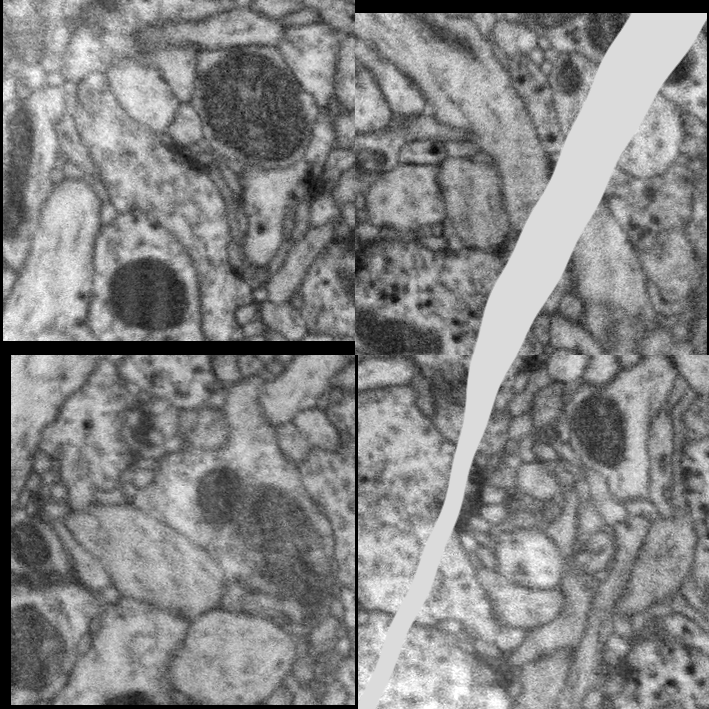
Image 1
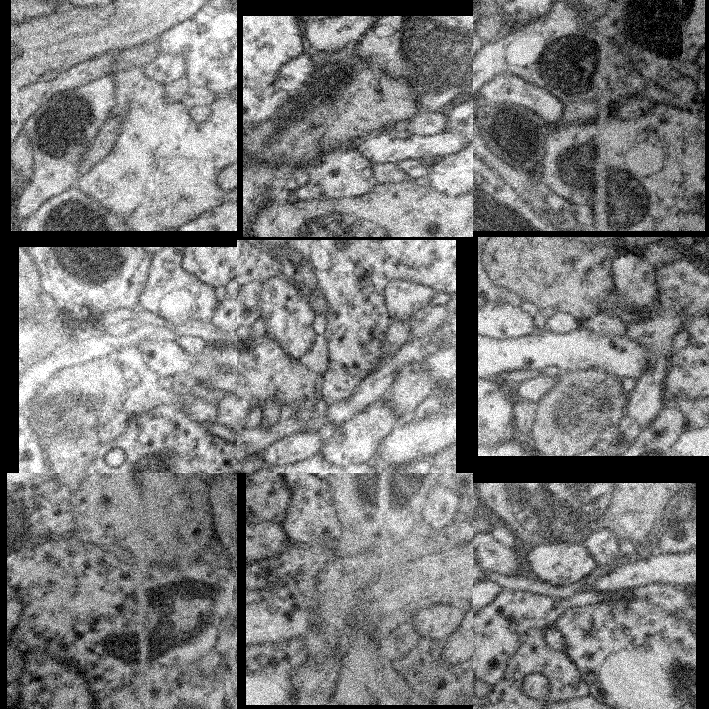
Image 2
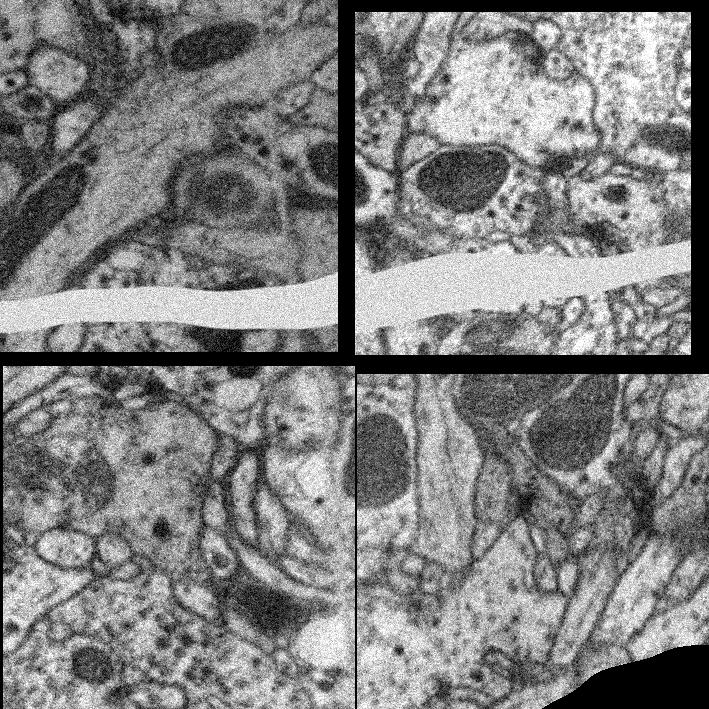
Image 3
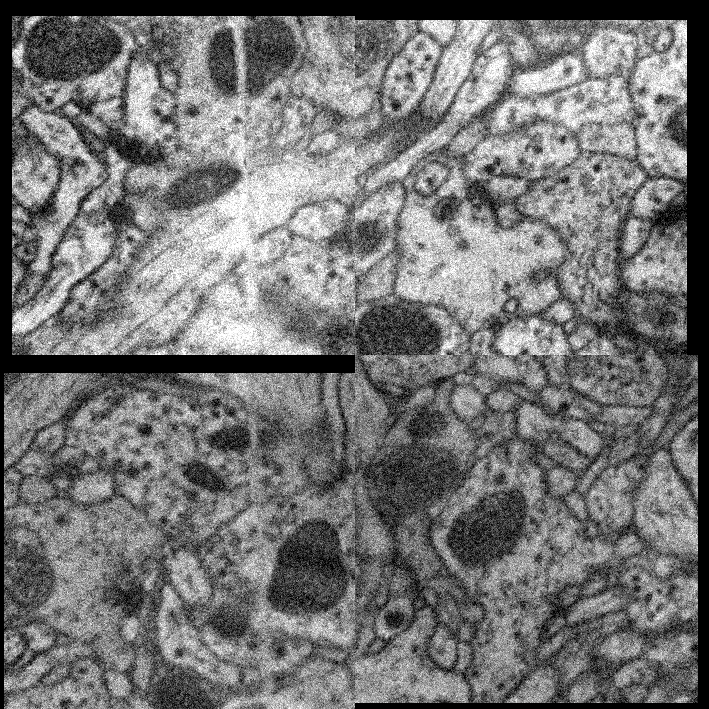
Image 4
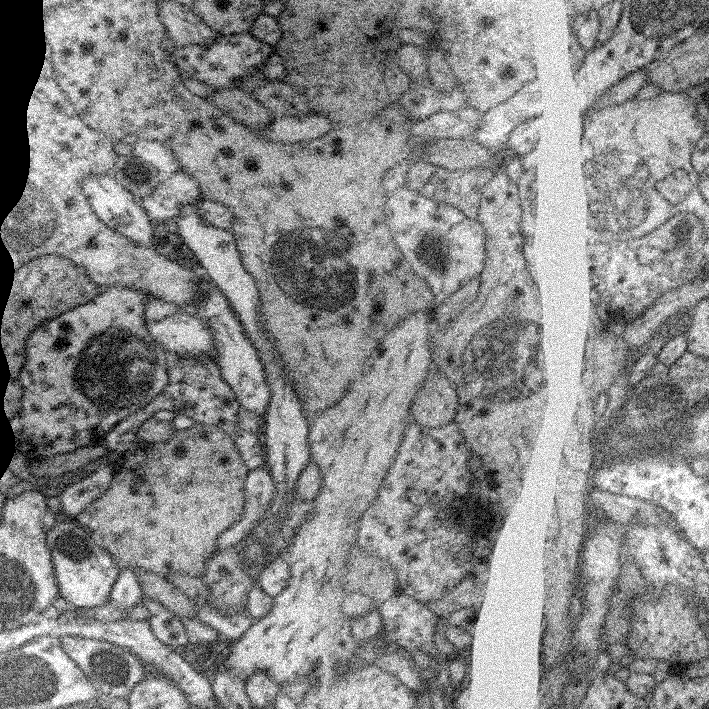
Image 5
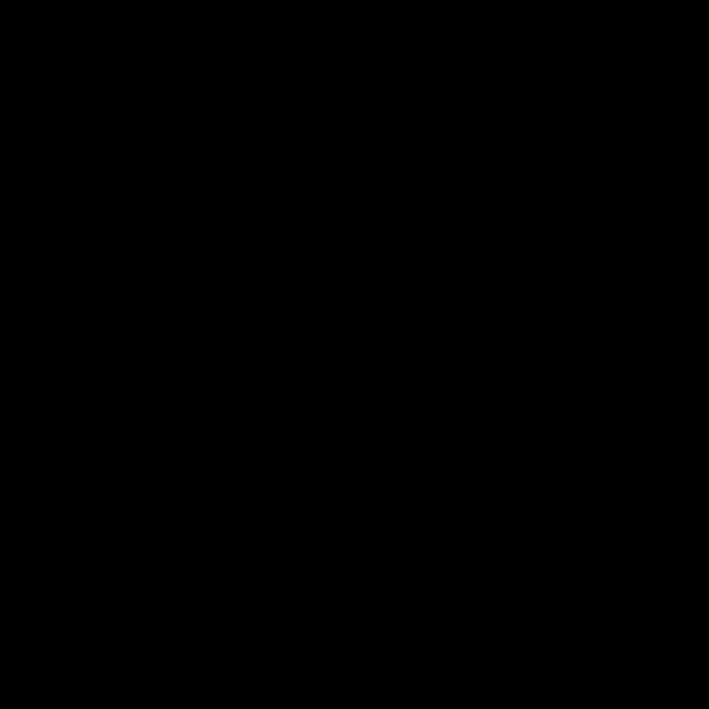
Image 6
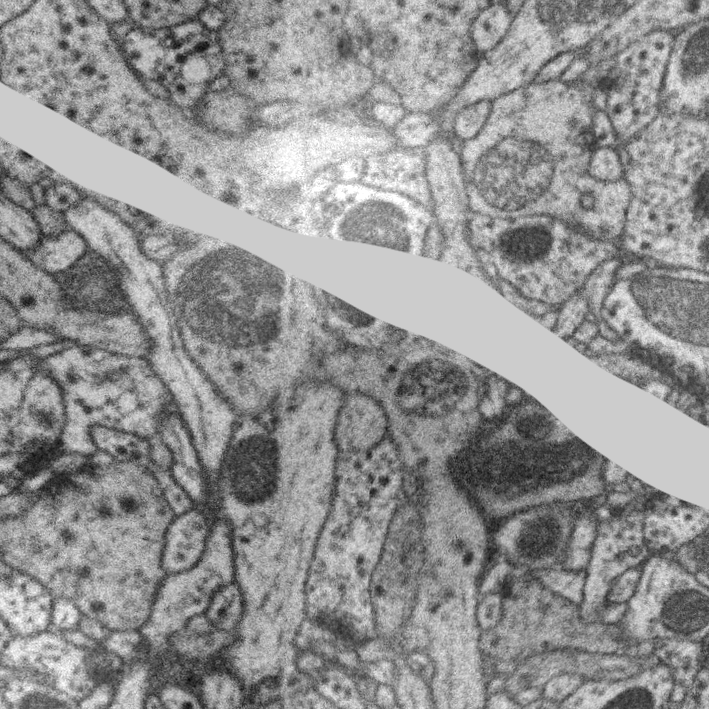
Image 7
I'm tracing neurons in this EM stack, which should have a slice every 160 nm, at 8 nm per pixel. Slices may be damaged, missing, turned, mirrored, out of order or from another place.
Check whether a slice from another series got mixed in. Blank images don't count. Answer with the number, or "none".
1

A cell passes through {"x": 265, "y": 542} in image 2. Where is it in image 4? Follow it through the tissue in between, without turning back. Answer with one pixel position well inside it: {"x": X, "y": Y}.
{"x": 80, "y": 173}

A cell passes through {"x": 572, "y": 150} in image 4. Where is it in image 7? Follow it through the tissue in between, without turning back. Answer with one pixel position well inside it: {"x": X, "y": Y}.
{"x": 636, "y": 83}

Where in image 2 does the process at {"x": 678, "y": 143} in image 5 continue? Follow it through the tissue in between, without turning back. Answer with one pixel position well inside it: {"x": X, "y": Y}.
{"x": 164, "y": 171}

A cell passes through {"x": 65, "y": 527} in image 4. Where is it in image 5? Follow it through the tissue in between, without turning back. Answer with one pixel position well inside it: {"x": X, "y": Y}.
{"x": 168, "y": 504}

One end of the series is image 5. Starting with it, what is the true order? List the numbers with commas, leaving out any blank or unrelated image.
5, 7, 3, 4, 2

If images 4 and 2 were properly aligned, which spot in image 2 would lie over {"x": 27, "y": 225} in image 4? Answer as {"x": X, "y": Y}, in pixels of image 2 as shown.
{"x": 629, "y": 356}

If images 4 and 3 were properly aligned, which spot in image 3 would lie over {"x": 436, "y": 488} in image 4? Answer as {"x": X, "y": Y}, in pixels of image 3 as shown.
{"x": 514, "y": 394}

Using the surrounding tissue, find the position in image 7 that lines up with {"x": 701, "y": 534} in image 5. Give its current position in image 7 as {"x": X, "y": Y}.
{"x": 609, "y": 554}

